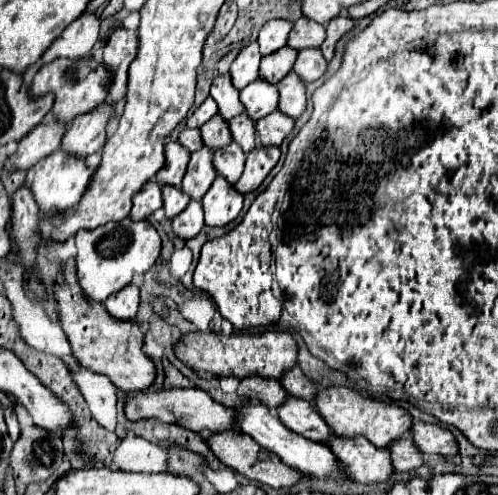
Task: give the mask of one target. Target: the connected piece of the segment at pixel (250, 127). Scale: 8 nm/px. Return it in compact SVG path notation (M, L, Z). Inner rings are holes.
M245 113L233 117L229 121L229 131L233 141L243 149L243 153L249 153L257 147L257 137L255 137L255 123L245 117Z

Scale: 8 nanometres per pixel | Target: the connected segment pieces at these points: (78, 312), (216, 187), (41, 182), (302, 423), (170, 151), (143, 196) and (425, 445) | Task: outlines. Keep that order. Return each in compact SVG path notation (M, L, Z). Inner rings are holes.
M67 259L63 263L63 283L55 287L55 301L59 305L59 321L61 321L61 327L69 339L69 345L71 345L71 351L73 351L73 357L79 361L81 367L93 371L93 373L101 373L101 375L107 375L111 379L111 383L121 389L123 393L129 393L129 391L143 391L147 387L151 387L153 379L155 379L155 365L153 361L141 351L143 347L143 325L139 323L133 323L133 321L117 321L113 317L109 317L109 313L105 313L105 307L103 305L97 305L97 301L89 301L83 293L81 293L81 287L77 285L77 275L75 275L75 259Z
M217 177L211 189L201 199L201 203L203 203L203 213L205 213L205 225L225 227L227 223L237 219L243 207L243 195L237 193L235 187L225 185L221 177Z
M57 149L55 153L47 155L33 169L27 171L25 185L29 185L29 189L33 191L35 201L41 209L41 217L47 217L51 213L51 209L59 209L59 211L73 209L77 205L77 201L83 197L93 173L95 173L95 169L87 167L85 159L73 157L71 153L65 153L63 149Z
M287 397L279 407L277 407L279 421L291 429L293 433L303 435L305 439L311 441L325 441L329 437L329 427L321 421L321 415L313 409L313 405L305 399L299 397Z
M169 141L165 145L165 165L157 173L157 177L161 179L163 185L177 187L185 175L187 163L189 163L189 151L181 149L181 145L177 145L177 141Z
M153 179L147 181L139 193L133 195L133 209L131 209L131 219L141 221L149 217L153 211L161 209L161 185L157 185Z
M415 421L411 425L411 435L421 453L437 453L437 455L445 455L445 457L459 453L451 431L447 431L439 425Z

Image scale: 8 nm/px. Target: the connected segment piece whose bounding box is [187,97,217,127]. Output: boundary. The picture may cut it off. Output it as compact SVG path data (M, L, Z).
M207 97L207 101L205 101L201 107L197 107L197 109L187 117L187 127L201 127L201 125L207 123L215 113L217 113L217 105L215 105L215 101L213 101L211 97Z

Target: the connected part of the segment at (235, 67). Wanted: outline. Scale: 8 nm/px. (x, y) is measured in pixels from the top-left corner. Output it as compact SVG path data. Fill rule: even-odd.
M257 41L247 45L239 55L237 59L233 61L231 65L231 83L233 87L237 89L243 89L247 87L253 79L257 79L257 67L259 67L259 61L261 61L261 55L259 55L259 45Z

